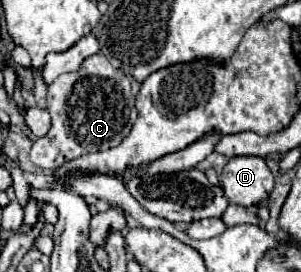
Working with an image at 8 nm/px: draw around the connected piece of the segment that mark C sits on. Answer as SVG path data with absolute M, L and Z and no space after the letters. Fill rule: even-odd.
M99 53L87 57L79 71L65 73L47 87L47 109L53 125L45 137L33 143L29 153L29 159L43 171L55 171L81 155L117 147L137 121L135 97L131 95L129 79Z

